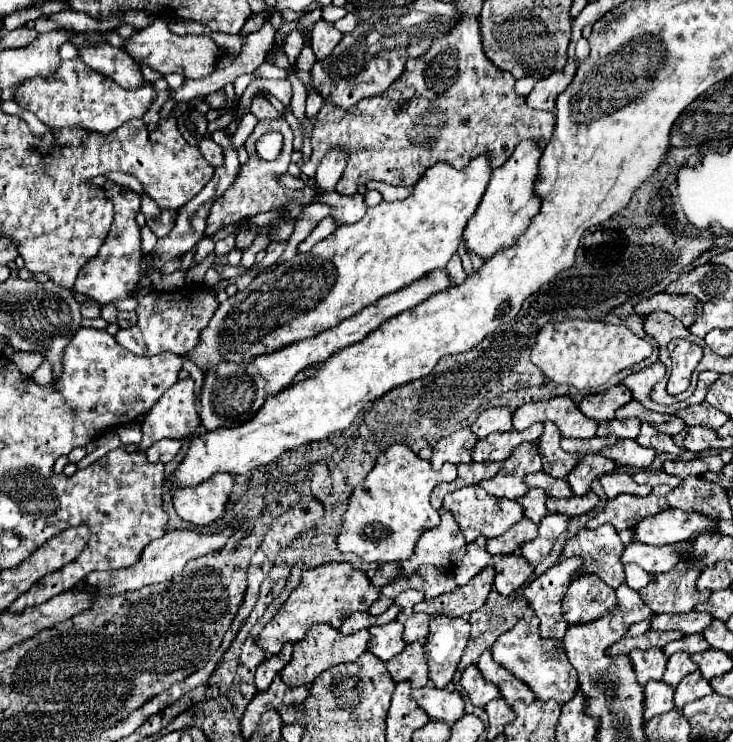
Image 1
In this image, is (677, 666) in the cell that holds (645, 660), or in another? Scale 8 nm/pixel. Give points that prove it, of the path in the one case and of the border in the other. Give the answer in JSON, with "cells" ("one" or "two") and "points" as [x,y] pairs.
{"cells":"two","points":[[662,680],[669,658]]}

